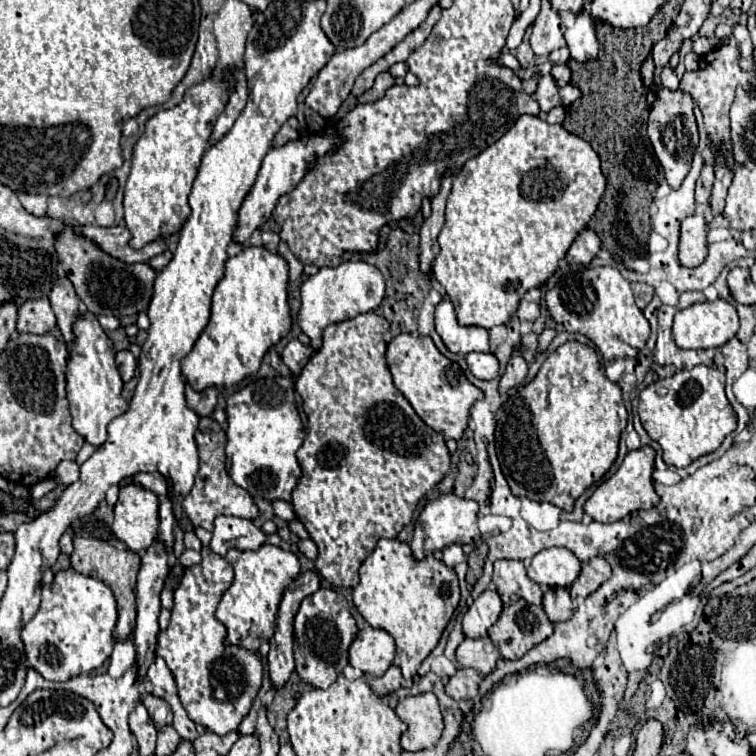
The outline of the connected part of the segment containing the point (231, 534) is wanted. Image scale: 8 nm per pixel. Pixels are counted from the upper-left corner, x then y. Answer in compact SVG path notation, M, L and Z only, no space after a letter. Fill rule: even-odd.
M218 516L214 520L214 532L210 548L212 552L226 556L230 548L258 550L266 540L266 534L252 524L252 520L236 516Z

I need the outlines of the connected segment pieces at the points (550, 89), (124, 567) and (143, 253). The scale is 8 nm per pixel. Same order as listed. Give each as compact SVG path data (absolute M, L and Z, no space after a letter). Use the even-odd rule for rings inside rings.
M550 74L542 76L534 94L536 102L540 104L540 114L548 114L554 106L560 106L560 96L558 96L558 86Z
M74 538L74 552L72 552L72 566L76 572L102 580L106 586L112 588L116 602L118 602L118 624L114 630L114 638L128 638L136 626L136 576L140 570L140 556L130 550L118 550L112 544L98 540L98 538Z
M80 226L76 228L90 240L94 240L104 252L110 256L126 262L126 264L136 264L136 262L148 262L150 258L162 254L168 250L168 236L160 236L158 240L146 244L140 250L134 250L130 246L132 234L126 226L110 226L110 228L100 228L100 226Z

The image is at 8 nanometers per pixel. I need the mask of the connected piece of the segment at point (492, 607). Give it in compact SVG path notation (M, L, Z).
M484 590L474 604L468 608L468 612L462 618L462 630L468 638L482 638L486 636L488 628L498 620L502 612L502 600L498 592Z

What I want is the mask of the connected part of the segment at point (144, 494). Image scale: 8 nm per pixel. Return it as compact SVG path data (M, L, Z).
M138 484L120 488L112 532L130 550L146 550L158 536L158 496Z

